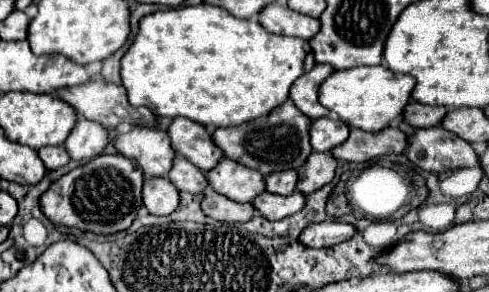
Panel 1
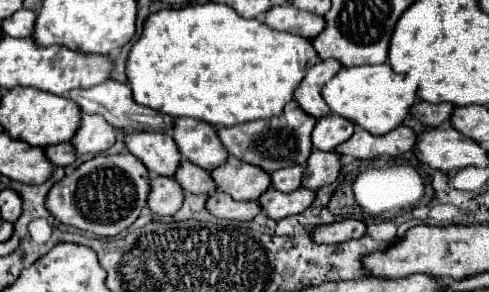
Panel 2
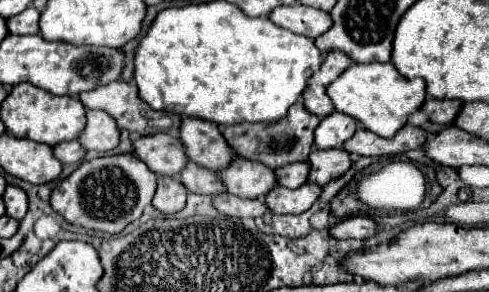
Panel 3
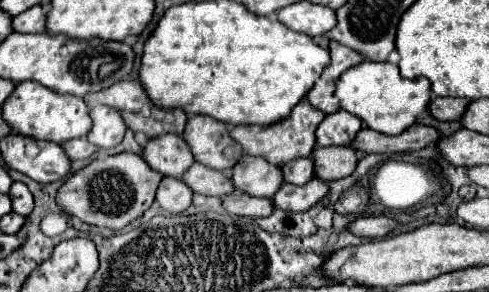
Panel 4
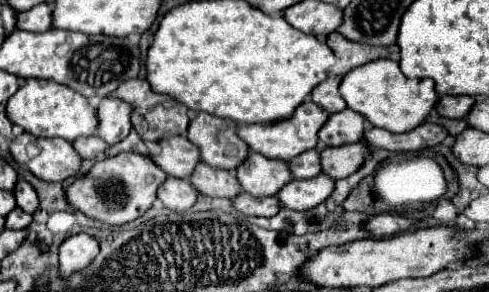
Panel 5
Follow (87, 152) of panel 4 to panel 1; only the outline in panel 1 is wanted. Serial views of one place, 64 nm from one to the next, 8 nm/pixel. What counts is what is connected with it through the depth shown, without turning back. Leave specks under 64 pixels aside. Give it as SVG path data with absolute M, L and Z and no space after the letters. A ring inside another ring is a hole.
M48 146L48 148L40 148L38 150L38 156L42 158L44 166L48 170L56 170L56 168L62 168L70 162L70 156L68 152L64 152L64 146Z

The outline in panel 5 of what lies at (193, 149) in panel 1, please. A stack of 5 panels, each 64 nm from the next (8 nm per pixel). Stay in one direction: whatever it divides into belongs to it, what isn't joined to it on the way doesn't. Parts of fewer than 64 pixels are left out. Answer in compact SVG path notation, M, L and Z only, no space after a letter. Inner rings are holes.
M198 112L190 120L188 140L200 148L202 162L222 170L236 170L250 152L244 140L240 140L234 120L224 120L208 112Z

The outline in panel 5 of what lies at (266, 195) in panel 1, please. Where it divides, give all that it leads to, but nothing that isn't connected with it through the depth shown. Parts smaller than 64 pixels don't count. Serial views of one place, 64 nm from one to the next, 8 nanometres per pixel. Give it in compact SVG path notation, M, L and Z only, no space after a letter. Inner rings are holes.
M318 174L312 180L292 180L288 182L278 198L280 204L284 208L292 208L292 210L310 210L316 208L318 204L322 204L330 194L332 194L334 182L330 180L330 176Z

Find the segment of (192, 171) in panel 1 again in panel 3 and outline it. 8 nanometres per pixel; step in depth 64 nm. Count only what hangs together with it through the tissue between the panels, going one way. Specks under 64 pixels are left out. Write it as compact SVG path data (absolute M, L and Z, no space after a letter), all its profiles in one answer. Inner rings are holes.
M190 162L182 172L180 172L180 180L186 186L188 192L194 194L210 194L216 196L220 192L226 192L224 182L220 180L220 176L204 166L198 166L194 162Z

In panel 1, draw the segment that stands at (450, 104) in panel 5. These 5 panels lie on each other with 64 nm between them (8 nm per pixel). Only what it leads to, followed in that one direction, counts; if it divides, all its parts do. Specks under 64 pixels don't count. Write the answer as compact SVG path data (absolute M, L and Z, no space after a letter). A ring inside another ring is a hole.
M410 102L406 106L404 120L416 128L432 128L438 126L440 120L446 116L446 108L440 106L426 106L420 102Z

